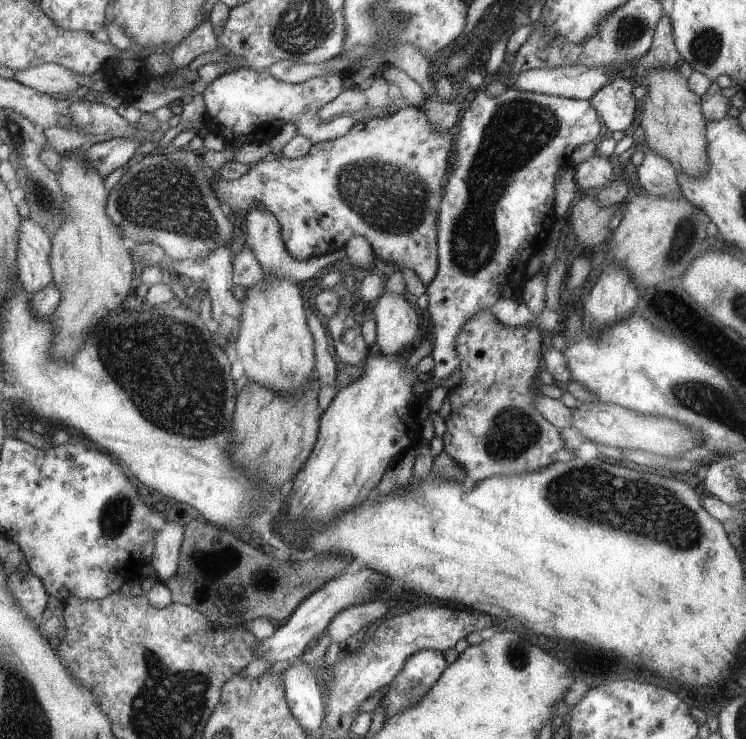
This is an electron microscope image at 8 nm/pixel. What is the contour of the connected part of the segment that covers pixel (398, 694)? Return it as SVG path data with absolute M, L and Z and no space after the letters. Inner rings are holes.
M419 650L409 656L379 700L379 706L383 706L386 712L384 722L416 706L444 670L446 660L441 652Z

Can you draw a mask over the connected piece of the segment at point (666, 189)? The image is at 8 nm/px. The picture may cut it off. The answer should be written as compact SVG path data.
M646 150L643 163L638 167L638 189L656 197L681 196L679 174L674 165L654 151Z

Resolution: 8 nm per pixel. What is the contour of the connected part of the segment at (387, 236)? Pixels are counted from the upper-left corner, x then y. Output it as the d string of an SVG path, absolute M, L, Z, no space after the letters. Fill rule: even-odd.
M405 107L398 109L394 114L376 115L366 122L358 121L354 127L344 136L335 140L315 143L310 148L310 152L297 159L287 159L286 157L278 157L273 160L260 161L254 165L249 172L243 177L235 180L227 181L217 175L211 175L211 186L214 187L215 194L218 195L219 201L223 208L228 213L242 214L246 216L250 209L255 209L258 205L264 205L278 220L281 228L281 237L283 238L286 250L291 254L292 258L299 261L305 261L309 258L319 257L328 253L336 252L345 248L345 244L354 235L360 235L366 238L371 244L373 254L377 262L388 262L397 264L398 268L404 270L414 270L422 284L427 285L435 280L438 274L439 259L438 259L438 218L441 210L444 190L444 178L450 174L450 152L452 146L455 146L454 138L450 131L437 131L431 119L420 107Z

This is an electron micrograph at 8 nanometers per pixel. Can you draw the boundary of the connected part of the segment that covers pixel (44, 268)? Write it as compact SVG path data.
M31 218L20 226L17 278L23 290L36 294L52 286L52 269L48 233Z

